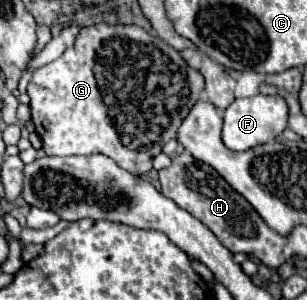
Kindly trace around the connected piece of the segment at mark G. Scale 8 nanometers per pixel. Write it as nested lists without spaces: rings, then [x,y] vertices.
[[[90,25],[80,33],[76,43],[62,57],[34,71],[28,83],[30,111],[36,133],[44,141],[46,155],[90,155],[102,153],[114,159],[120,167],[134,175],[144,175],[152,169],[152,159],[162,147],[176,137],[178,127],[200,99],[204,77],[200,71],[186,65],[180,53],[160,41],[156,47],[150,33],[136,25]]]

